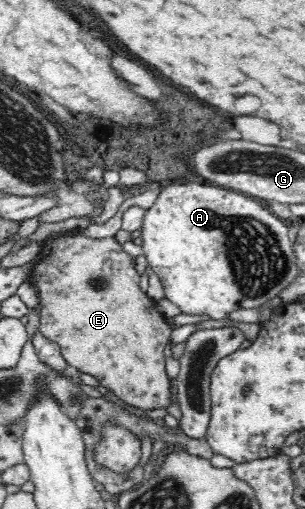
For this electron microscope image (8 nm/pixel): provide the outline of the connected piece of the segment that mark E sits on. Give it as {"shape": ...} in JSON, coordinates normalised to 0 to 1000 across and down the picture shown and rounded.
{"shape":[[[279,452],[200,456],[141,472],[128,501],[95,515],[102,521],[72,556],[102,560],[128,583],[128,650],[197,678],[223,717],[302,737],[420,794],[466,806],[544,804],[557,790],[557,760],[534,686],[548,682],[567,646],[554,642],[548,625],[511,607],[515,593],[462,566],[469,540],[449,536],[443,507],[403,489],[384,464],[285,464]]]}

